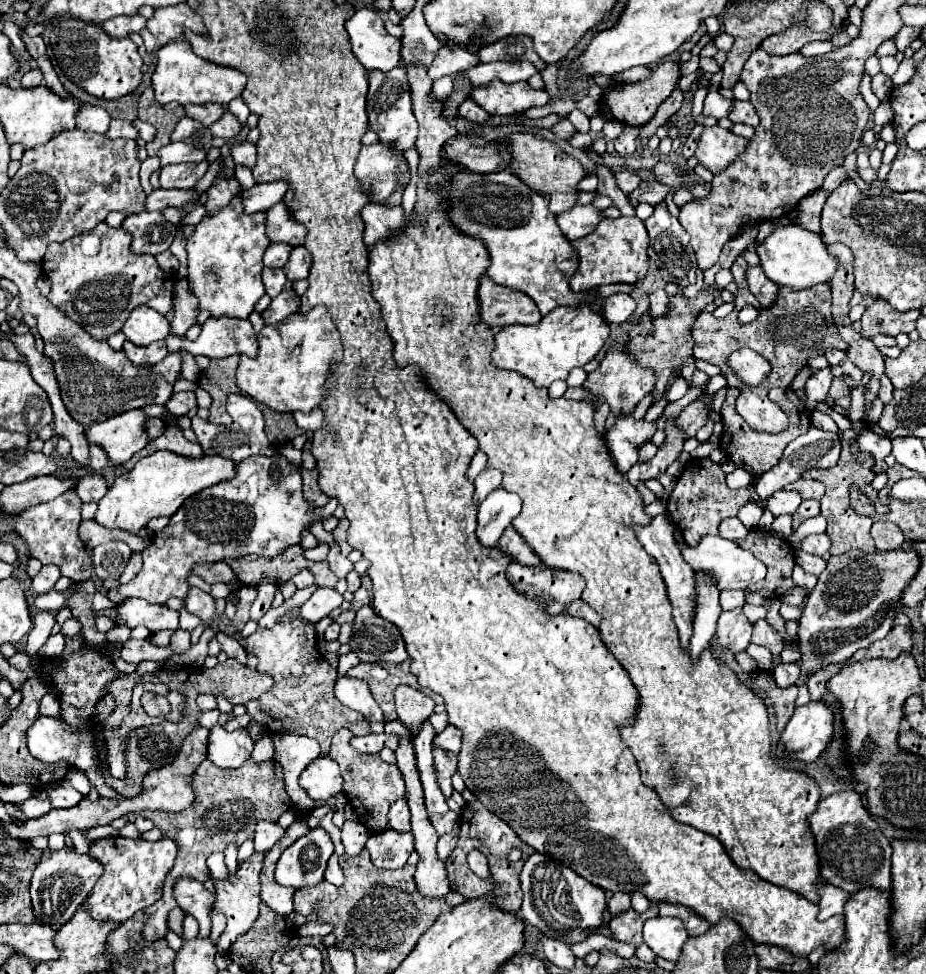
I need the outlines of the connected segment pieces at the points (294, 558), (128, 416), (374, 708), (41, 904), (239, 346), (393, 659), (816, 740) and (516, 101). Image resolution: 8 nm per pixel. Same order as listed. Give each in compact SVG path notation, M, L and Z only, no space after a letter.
M287 549L283 555L265 559L247 555L241 559L225 559L225 563L237 573L237 577L245 585L261 585L261 583L283 583L289 581L293 575L297 575L303 567L309 569L315 575L315 583L319 583L319 563L305 561L303 551Z
M131 409L107 419L105 423L95 423L87 429L87 441L101 445L107 451L109 461L121 465L149 443L145 431L147 419L149 417L143 409Z
M337 675L335 679L335 697L349 709L359 711L371 721L371 730L373 733L384 732L385 721L383 712L379 705L375 703L369 687L365 681L349 677L349 675Z
M63 847L61 851L45 851L33 869L29 885L37 921L49 923L59 929L83 905L83 899L87 899L91 887L95 887L95 883L99 881L99 875L103 875L103 865L97 859L91 859L87 853L79 855L75 847Z
M227 315L209 317L195 341L181 339L170 333L165 343L169 352L184 349L191 355L205 355L209 359L221 359L235 353L249 357L257 355L257 335L249 319L233 319Z
M369 605L357 611L349 645L365 663L401 663L409 657L399 629L381 619Z
M809 701L803 707L797 707L781 741L789 751L795 751L799 761L815 761L829 741L833 739L835 713L823 701Z
M491 81L487 87L477 87L471 93L471 99L493 115L513 115L549 103L547 91L535 91L525 81L511 85Z

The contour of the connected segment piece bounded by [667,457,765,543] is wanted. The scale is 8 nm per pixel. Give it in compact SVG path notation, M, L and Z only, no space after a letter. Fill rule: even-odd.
M707 457L691 459L689 463L677 477L673 493L667 499L667 513L673 519L675 527L683 533L683 539L687 539L687 543L699 543L703 535L717 535L719 523L727 517L735 517L739 509L749 501L755 501L761 509L765 509L765 501L755 495L753 487L729 489L725 483L725 473L720 465L709 461Z

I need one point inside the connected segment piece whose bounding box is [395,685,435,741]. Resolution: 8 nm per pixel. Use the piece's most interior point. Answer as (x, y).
(413, 706)

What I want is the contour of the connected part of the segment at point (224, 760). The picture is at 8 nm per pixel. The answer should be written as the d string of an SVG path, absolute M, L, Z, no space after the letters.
M215 725L209 735L209 753L207 759L217 767L233 769L251 757L253 741L245 729L225 731L221 725Z

